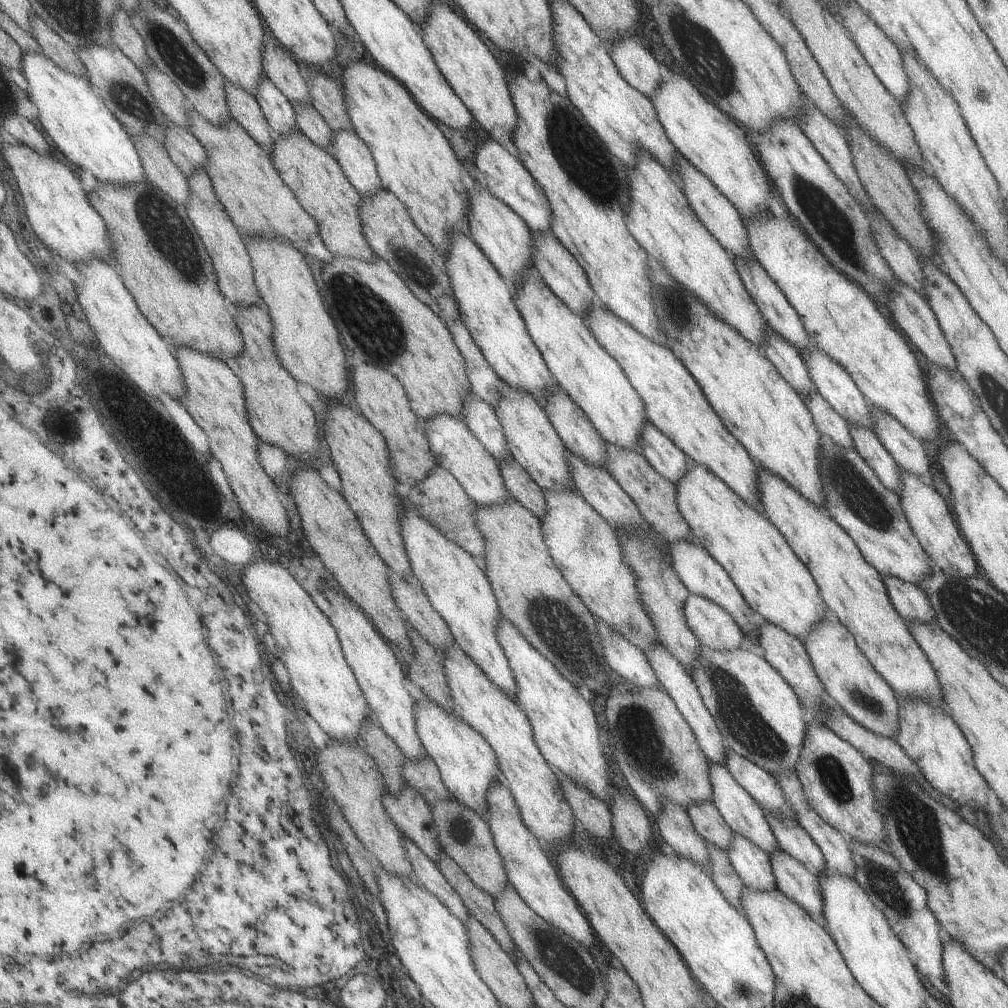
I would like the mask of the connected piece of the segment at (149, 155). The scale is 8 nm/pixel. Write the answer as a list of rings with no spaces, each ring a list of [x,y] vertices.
[[[134,135],[132,138],[144,176],[160,191],[165,192],[185,208],[185,204],[189,201],[187,178],[168,156],[162,142],[148,135]]]

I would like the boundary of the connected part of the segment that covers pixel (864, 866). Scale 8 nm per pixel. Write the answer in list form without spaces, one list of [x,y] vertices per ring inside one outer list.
[[[849,843],[851,857],[855,866],[855,879],[866,891],[876,908],[886,916],[892,932],[908,949],[912,962],[931,982],[944,987],[945,970],[942,964],[944,934],[938,920],[927,903],[927,892],[905,871],[898,860],[880,846]]]

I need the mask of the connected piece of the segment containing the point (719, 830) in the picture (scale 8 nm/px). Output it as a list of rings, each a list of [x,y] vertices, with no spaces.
[[[702,801],[691,804],[686,808],[696,832],[710,845],[727,852],[728,845],[733,835],[733,830],[720,816],[718,809],[712,801]]]

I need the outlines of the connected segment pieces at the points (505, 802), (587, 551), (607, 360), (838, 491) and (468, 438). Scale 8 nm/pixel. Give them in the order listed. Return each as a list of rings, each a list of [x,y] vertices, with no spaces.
[[[502,781],[494,783],[490,786],[489,791],[486,791],[485,799],[487,802],[487,811],[489,812],[486,816],[486,822],[489,824],[494,844],[497,846],[498,852],[503,858],[508,884],[515,888],[515,891],[522,897],[522,900],[525,900],[526,904],[536,912],[536,914],[539,914],[552,926],[563,930],[568,936],[571,936],[589,950],[588,947],[592,946],[592,943],[596,940],[592,935],[593,932],[589,920],[576,902],[576,899],[571,895],[571,892],[568,892],[568,890],[562,886],[562,882],[560,882],[560,878],[558,878],[558,874],[556,874],[554,861],[550,861],[548,857],[546,857],[546,854],[542,851],[543,848],[540,847],[539,840],[523,823],[518,807],[506,784]]]
[[[575,489],[571,491],[544,491],[548,507],[545,515],[540,518],[541,531],[544,542],[548,547],[548,554],[552,557],[554,564],[577,594],[586,608],[596,619],[603,620],[608,627],[614,629],[628,643],[632,643],[644,652],[648,647],[653,647],[657,640],[654,625],[651,623],[649,614],[646,612],[642,601],[637,593],[637,580],[631,568],[623,559],[621,544],[617,532],[586,502],[586,499]]]
[[[534,267],[529,268],[523,283],[513,292],[528,334],[541,352],[557,386],[586,413],[604,441],[621,449],[638,449],[641,432],[648,421],[642,399],[632,388],[622,367],[594,338],[584,318],[572,312],[548,288]]]
[[[821,435],[818,468],[825,487],[826,512],[856,543],[864,560],[881,575],[895,576],[919,586],[932,567],[908,524],[898,494],[879,481],[856,449],[842,448],[824,435]]]
[[[442,414],[425,421],[421,420],[421,422],[437,464],[443,466],[458,480],[460,486],[475,504],[482,506],[500,504],[503,500],[508,499],[507,490],[496,459],[470,432],[462,419]]]

